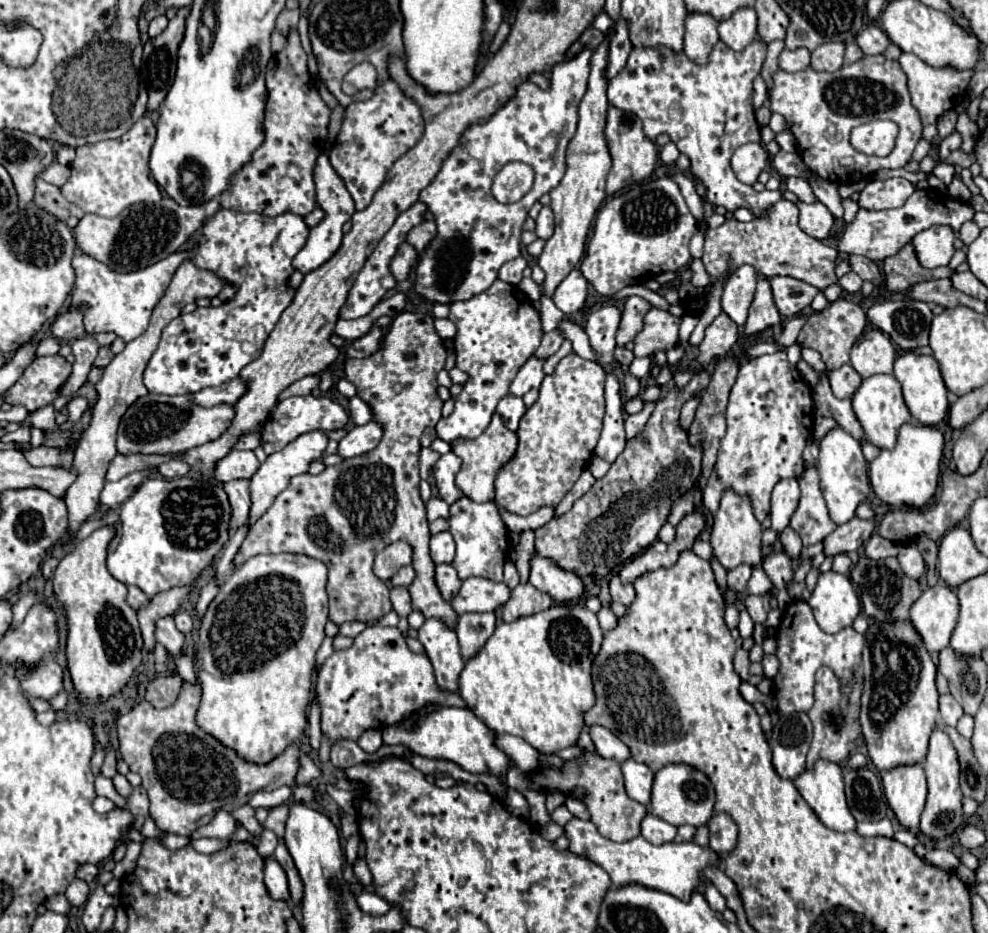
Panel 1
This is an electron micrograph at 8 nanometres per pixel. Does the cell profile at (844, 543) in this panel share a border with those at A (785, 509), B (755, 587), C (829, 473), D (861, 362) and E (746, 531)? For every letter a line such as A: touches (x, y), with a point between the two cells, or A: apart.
A: apart
B: apart
C: touches (846, 522)
D: apart
E: apart

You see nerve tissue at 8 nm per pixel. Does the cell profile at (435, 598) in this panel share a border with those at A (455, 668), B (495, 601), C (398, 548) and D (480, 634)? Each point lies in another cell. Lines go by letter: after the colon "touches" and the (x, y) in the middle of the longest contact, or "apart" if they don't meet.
A: touches (442, 623)
B: touches (453, 608)
C: touches (411, 549)
D: touches (456, 622)

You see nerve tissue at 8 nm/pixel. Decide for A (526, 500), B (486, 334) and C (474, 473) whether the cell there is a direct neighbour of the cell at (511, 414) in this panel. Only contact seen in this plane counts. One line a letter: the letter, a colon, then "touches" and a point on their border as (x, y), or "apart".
A: touches (520, 419)
B: touches (498, 402)
C: touches (503, 423)

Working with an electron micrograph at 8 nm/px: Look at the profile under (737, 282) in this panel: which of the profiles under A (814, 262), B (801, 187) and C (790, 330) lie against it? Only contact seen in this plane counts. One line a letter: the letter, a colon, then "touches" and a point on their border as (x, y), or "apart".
A: touches (738, 268)
B: apart
C: apart

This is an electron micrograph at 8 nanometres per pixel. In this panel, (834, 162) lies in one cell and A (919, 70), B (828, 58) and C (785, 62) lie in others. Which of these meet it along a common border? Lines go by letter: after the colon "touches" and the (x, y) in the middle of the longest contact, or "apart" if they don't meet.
A: touches (909, 93)
B: touches (826, 71)
C: touches (793, 72)

